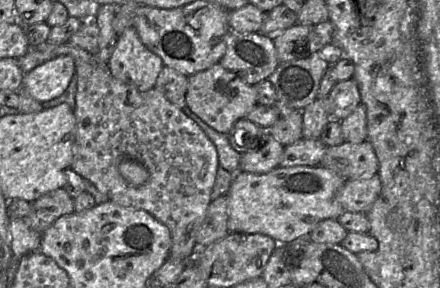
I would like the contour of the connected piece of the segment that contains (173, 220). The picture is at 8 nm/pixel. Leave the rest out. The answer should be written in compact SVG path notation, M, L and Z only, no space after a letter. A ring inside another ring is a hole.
M47 41L37 46L30 46L44 53L55 53L56 55L70 55L75 62L75 73L77 75L77 90L75 99L74 115L76 120L76 136L72 149L72 161L70 169L76 172L82 178L89 180L102 194L108 197L108 200L126 208L142 209L148 212L156 220L164 224L171 235L171 248L169 256L174 259L189 259L197 252L196 235L199 226L203 222L207 208L211 202L210 193L216 179L216 173L218 169L218 155L214 144L205 135L202 129L190 119L181 109L170 103L161 92L152 88L147 91L140 91L136 87L126 84L112 76L108 64L101 63L96 60L89 52L72 45L70 43L52 44ZM124 159L131 159L141 163L149 173L148 181L141 186L134 187L129 185L118 171L119 163Z

